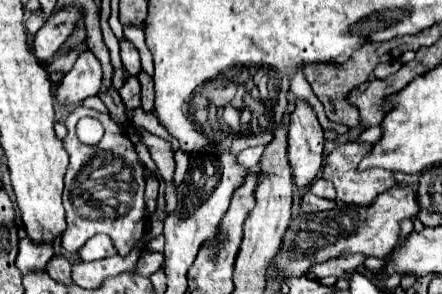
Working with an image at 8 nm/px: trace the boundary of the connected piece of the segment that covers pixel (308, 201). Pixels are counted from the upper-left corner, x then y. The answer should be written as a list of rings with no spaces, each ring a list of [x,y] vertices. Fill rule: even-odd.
[[[305,192],[301,198],[301,210],[303,212],[321,212],[321,210],[329,210],[335,206],[337,206],[335,200],[325,200],[325,198],[313,196],[311,192]]]

